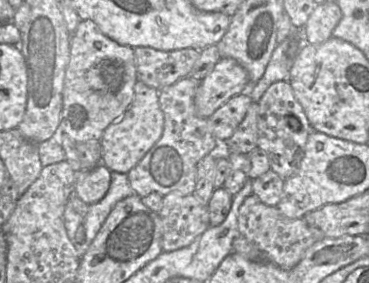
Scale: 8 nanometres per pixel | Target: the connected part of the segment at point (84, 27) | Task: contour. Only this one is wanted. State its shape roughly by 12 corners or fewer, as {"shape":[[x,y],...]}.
{"shape":[[71,33],[60,130],[100,140],[134,97],[133,48]]}

